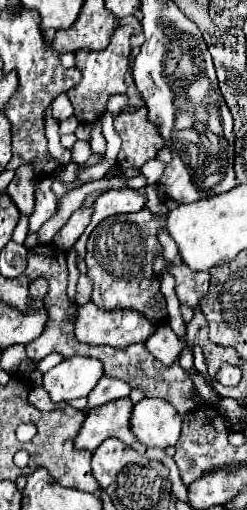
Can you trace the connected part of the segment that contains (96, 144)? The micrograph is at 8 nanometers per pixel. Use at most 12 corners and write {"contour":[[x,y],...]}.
{"contour":[[100,121],[92,123],[90,145],[92,151],[104,153],[106,139]]}

